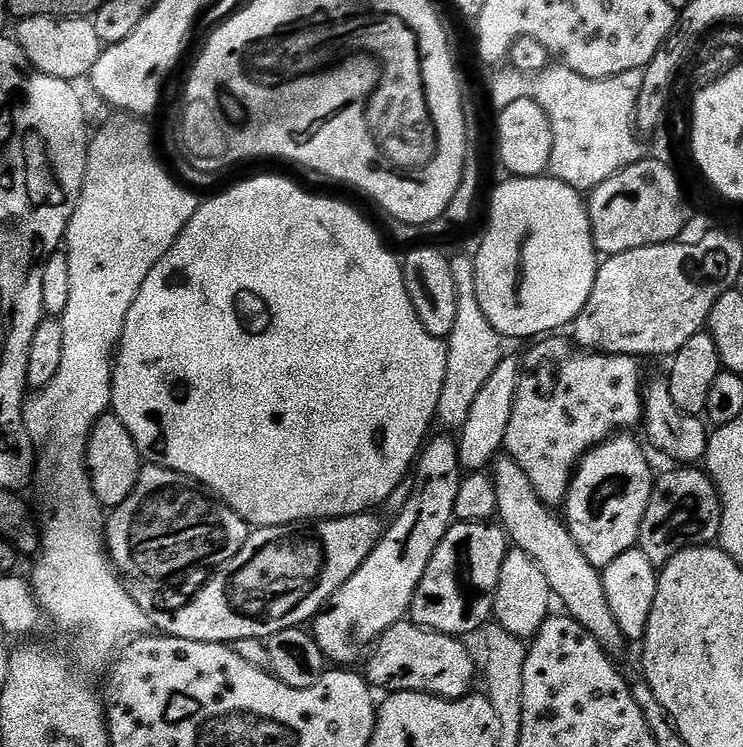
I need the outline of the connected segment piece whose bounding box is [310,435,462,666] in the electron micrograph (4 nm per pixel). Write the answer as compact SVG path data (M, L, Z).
M435 436L425 443L420 455L416 457L414 471L411 473L414 488L410 498L406 498L406 506L402 506L402 510L391 517L392 525L389 528L387 525L366 562L362 562L362 566L354 570L349 580L342 582L340 589L311 621L310 631L316 637L325 661L332 663L333 660L336 663L333 665L356 666L359 660L361 663L384 632L409 615L414 590L418 590L418 582L422 582L422 574L426 574L426 566L430 566L434 550L438 550L442 538L454 523L454 498L458 498L458 486L462 479L460 449L453 437L451 440L448 436Z

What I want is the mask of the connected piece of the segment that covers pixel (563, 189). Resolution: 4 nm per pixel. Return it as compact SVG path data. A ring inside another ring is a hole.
M548 174L505 181L492 192L488 229L480 240L480 249L474 252L477 298L482 313L501 337L531 341L559 333L559 328L567 329L578 318L594 288L598 253L585 199L576 188Z

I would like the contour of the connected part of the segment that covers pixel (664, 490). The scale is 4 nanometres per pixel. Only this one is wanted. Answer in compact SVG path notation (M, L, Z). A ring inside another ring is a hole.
M675 466L669 473L655 477L650 502L642 518L638 547L659 570L682 550L715 545L721 522L720 496L707 471L696 466Z

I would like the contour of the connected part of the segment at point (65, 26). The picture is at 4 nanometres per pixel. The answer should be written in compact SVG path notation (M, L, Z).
M26 16L19 21L14 39L26 54L28 61L42 74L50 74L50 78L62 78L69 82L80 82L92 71L94 62L98 62L102 45L98 38L98 30L94 30L91 19L83 16Z

